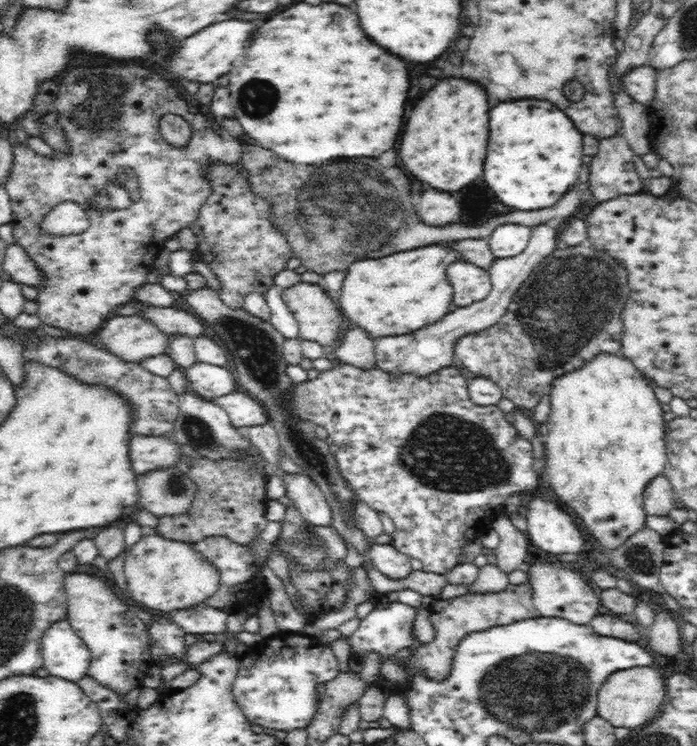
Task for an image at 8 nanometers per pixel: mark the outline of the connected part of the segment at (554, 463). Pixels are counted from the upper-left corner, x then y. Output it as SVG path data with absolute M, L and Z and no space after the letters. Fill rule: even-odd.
M600 353L594 355L587 363L580 368L568 372L566 376L560 376L554 380L549 392L551 409L547 420L548 433L542 436L545 455L540 463L540 469L544 469L548 484L552 486L554 494L558 496L560 502L564 502L570 510L576 512L576 516L580 516L582 524L586 526L586 530L600 542L603 550L615 549L628 538L635 536L636 533L646 529L646 516L648 515L643 505L643 492L650 480L656 476L663 474L663 468L667 463L666 452L666 422L662 419L664 411L660 407L660 401L656 399L656 394L650 384L640 370L637 370L634 363L629 358L618 356L610 353Z

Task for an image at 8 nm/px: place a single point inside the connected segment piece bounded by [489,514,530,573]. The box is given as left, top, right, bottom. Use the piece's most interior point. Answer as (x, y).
(512, 548)

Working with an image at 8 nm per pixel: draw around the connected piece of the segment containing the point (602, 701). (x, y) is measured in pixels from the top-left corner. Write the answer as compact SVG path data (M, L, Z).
M634 667L613 672L597 692L597 715L615 727L638 730L656 719L666 696L666 683L652 667Z

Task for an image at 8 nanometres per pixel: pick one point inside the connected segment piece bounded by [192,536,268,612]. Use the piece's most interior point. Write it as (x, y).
(241, 585)

